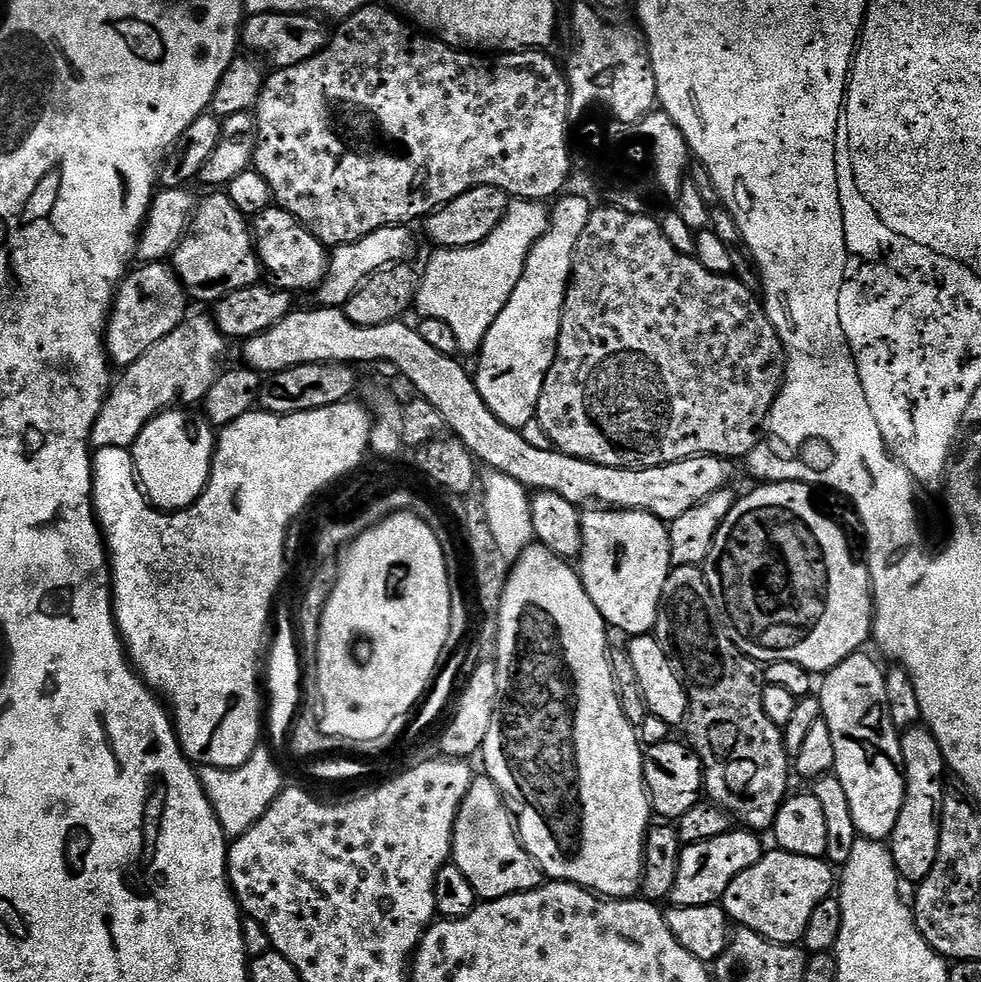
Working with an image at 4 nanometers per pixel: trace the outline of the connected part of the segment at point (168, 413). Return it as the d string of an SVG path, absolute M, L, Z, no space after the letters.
M192 408L165 409L138 436L132 447L137 477L149 501L163 511L180 511L196 503L207 488L215 457L216 434L207 417Z

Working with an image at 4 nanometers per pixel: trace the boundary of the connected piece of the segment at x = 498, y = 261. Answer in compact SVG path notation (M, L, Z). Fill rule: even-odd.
M513 199L490 238L469 248L433 251L432 261L422 268L415 311L420 311L421 317L446 322L454 330L461 353L479 353L485 334L498 314L502 314L510 294L514 294L518 278L522 278L530 250L544 237L549 223L549 209L541 201Z

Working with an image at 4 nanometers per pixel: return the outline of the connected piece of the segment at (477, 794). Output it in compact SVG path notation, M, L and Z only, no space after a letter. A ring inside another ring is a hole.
M486 774L477 775L470 790L466 790L466 798L462 798L452 831L450 860L458 866L458 870L462 870L462 874L466 874L466 882L470 882L481 901L529 892L546 880L536 859L524 849L524 843L520 841L508 801Z

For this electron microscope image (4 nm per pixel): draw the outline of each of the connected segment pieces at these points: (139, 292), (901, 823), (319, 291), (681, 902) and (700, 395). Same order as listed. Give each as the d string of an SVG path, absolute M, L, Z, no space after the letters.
M164 262L141 263L139 267L133 267L121 280L108 317L106 347L111 363L121 369L141 360L146 350L162 342L190 312L190 297L175 268Z
M927 726L903 729L900 745L904 759L904 805L898 814L898 822L894 826L890 837L892 857L896 863L896 870L901 881L918 886L930 874L934 862L940 853L940 811L944 801L946 785L944 785L944 768L946 772L946 752L940 749L941 737Z
M397 226L395 228L383 228L374 230L374 234L366 234L353 244L338 244L331 249L328 261L328 273L321 282L320 287L315 289L319 303L326 308L343 309L344 303L352 297L354 290L366 282L378 270L388 267L390 264L406 264L415 261L416 236L413 229L408 226Z
M733 830L718 838L710 838L710 842L683 845L680 849L678 878L672 887L671 903L677 908L689 908L710 906L723 901L730 882L734 882L738 874L750 870L750 866L764 857L766 845L756 836L759 835L752 830Z
M596 206L574 250L574 266L564 295L556 357L542 382L542 394L538 394L535 423L540 424L541 430L552 439L553 449L607 468L653 468L695 456L745 458L760 444L768 415L784 384L784 361L784 343L778 338L778 330L770 322L757 293L750 291L735 275L714 274L706 270L695 255L687 256L674 250L659 219L630 214L621 208Z

